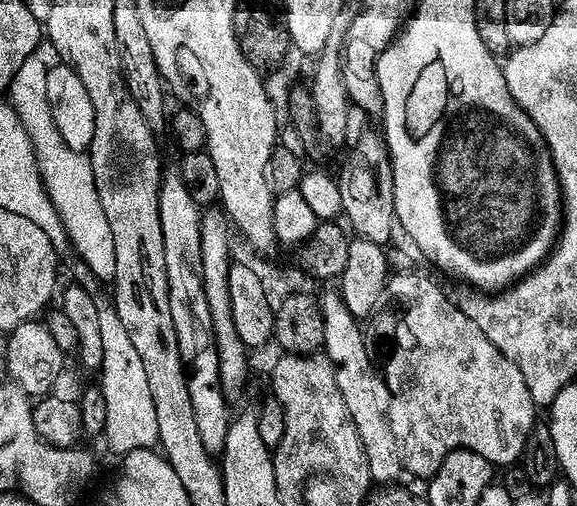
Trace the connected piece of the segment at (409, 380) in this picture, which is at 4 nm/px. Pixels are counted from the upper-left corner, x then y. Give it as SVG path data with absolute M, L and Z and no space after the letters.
M394 273L387 278L384 302L369 320L370 328L367 326L364 331L369 350L376 356L382 380L385 381L390 394L390 404L386 410L386 416L394 438L394 446L398 448L398 456L402 458L403 468L409 474L411 471L412 474L419 475L422 481L429 480L430 476L436 473L436 469L440 469L440 461L444 461L444 457L448 457L448 453L458 451L461 447L472 453L480 453L480 457L484 457L491 465L517 464L522 458L530 431L536 422L536 416L534 416L536 404L528 393L528 385L524 385L524 373L520 373L520 369L516 369L516 365L512 361L508 361L508 357L504 357L504 353L500 353L500 349L496 349L496 345L492 345L492 341L488 341L488 337L484 337L484 333L480 333L480 325L476 325L476 321L469 319L458 308L458 304L453 298L449 299L428 276L416 274Z

